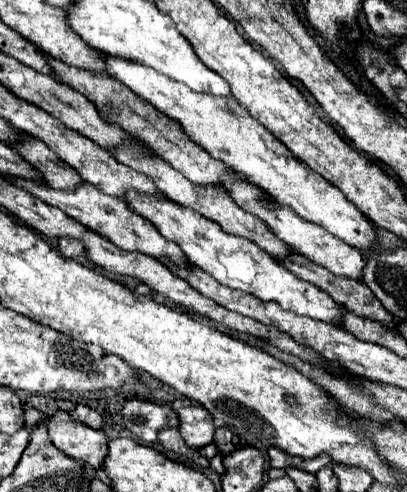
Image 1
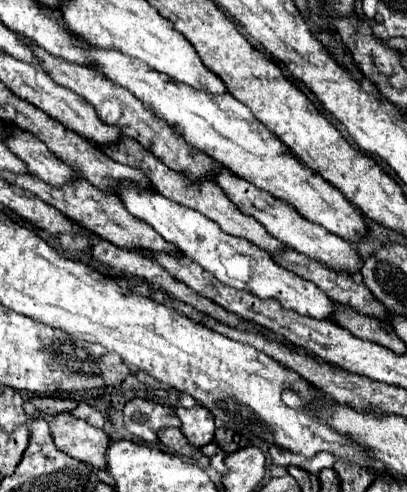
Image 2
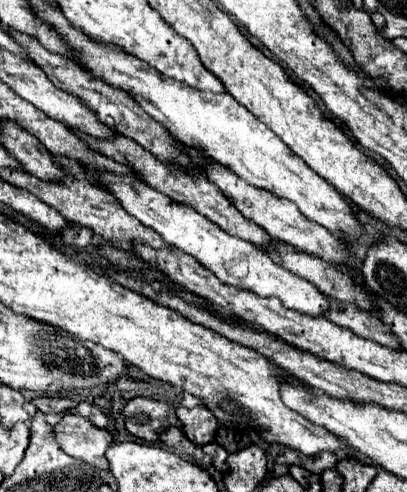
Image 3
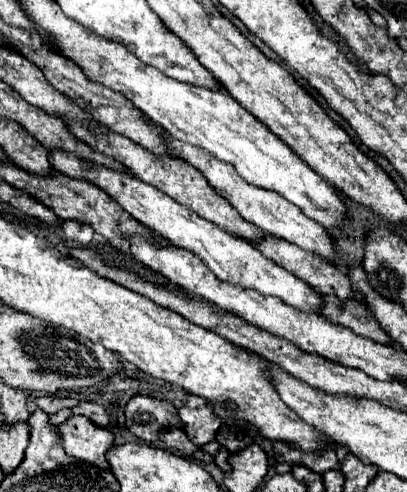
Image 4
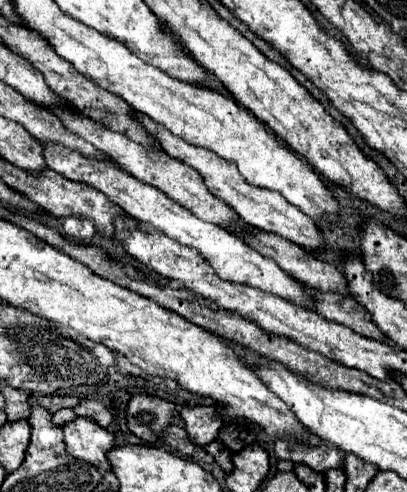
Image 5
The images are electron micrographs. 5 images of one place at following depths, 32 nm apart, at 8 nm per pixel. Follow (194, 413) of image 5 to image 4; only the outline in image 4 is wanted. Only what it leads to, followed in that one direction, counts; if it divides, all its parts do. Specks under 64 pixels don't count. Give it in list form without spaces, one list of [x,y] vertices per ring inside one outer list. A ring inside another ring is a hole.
[[[182,406],[178,414],[180,420],[184,422],[184,430],[188,438],[196,446],[204,446],[216,438],[216,432],[220,428],[220,418],[212,412],[210,406],[200,406],[200,408]]]

